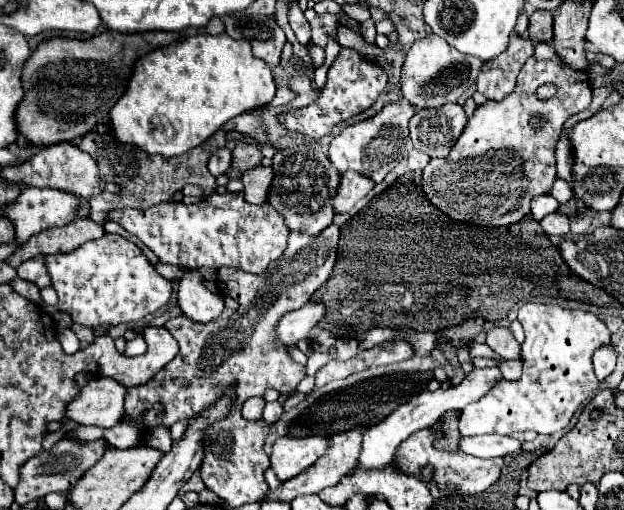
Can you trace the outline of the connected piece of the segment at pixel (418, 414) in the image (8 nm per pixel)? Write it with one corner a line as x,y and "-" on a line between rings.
475,368
473,372
469,372
469,374
463,378
461,384
451,386
451,388
447,388
447,390
443,390
443,388
439,388
439,390
435,390
435,392
429,392
429,390
427,390
427,392
415,396
415,400
409,400
407,404
399,406
391,416
387,416
387,420
379,422
377,426
373,426
373,428
369,428
369,430
365,432
365,436
363,436
363,450
361,450
361,456
359,456
359,468
365,468
365,470
369,470
369,468
381,468
381,466
393,462
393,452
395,452
395,448
397,448
407,436
411,436
413,432
417,432
417,430
421,430
421,428
433,426
433,424
435,424
445,412
449,412
449,410
463,410
467,404
477,402
477,400
479,400
485,392
489,392
491,386
493,386
497,380
501,380
501,378
503,378
503,376
501,376
501,372
499,372
497,368
483,368
483,370

